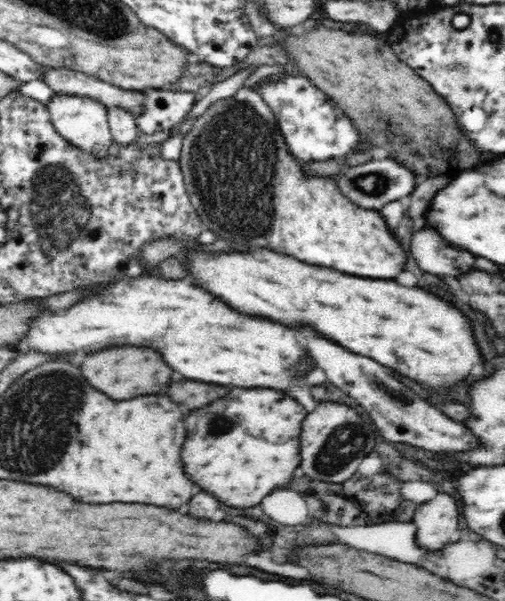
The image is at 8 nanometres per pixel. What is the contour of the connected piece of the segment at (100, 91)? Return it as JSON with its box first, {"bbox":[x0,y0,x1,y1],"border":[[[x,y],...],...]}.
{"bbox":[44,68,147,118],"border":[[[45,68],[44,80],[55,93],[87,97],[97,100],[107,110],[123,110],[139,118],[147,105],[135,100],[136,89],[119,88],[117,85],[92,77],[83,72],[65,68]]]}

